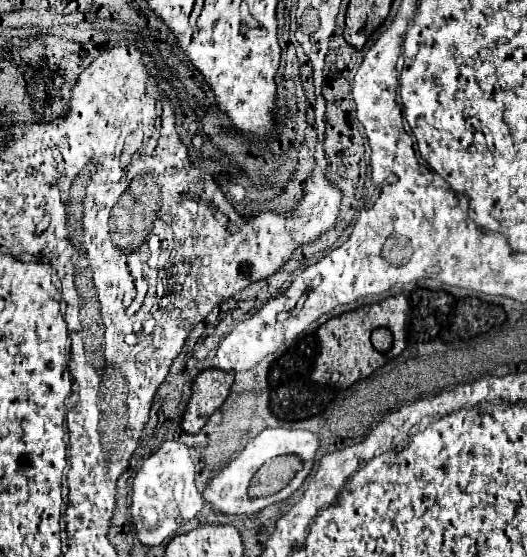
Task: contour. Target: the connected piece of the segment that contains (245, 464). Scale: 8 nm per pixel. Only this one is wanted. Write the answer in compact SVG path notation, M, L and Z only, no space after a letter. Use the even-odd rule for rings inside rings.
M277 426L277 428L265 428L259 436L255 436L245 446L245 450L235 460L231 460L221 472L215 474L215 478L211 480L211 484L207 486L207 490L203 492L203 496L205 496L207 502L213 504L215 510L221 510L221 512L227 512L227 514L253 514L253 512L269 506L269 504L281 502L281 500L289 498L303 484L303 480L309 476L309 472L313 468L313 458L315 458L317 450L319 450L319 442L321 442L321 438L315 432L309 432L309 430L281 428L281 426ZM291 452L297 454L297 456L301 456L301 460L303 460L301 470L297 470L297 474L291 478L291 482L283 490L279 490L277 494L271 494L267 498L251 498L249 496L249 484L251 484L251 478L257 474L257 470L267 460L271 460L271 458L275 458L279 454L291 454Z

